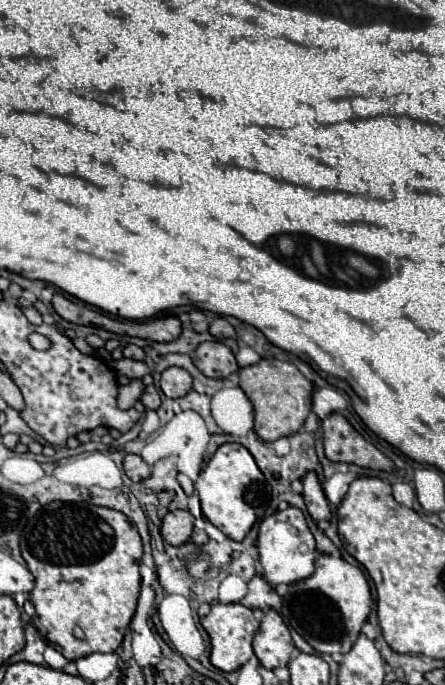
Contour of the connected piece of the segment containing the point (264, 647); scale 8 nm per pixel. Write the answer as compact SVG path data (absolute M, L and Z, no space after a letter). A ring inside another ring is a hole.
M268 610L260 622L260 628L254 636L254 654L266 668L286 666L290 654L294 650L294 642L290 638L290 630L282 622L276 610Z

